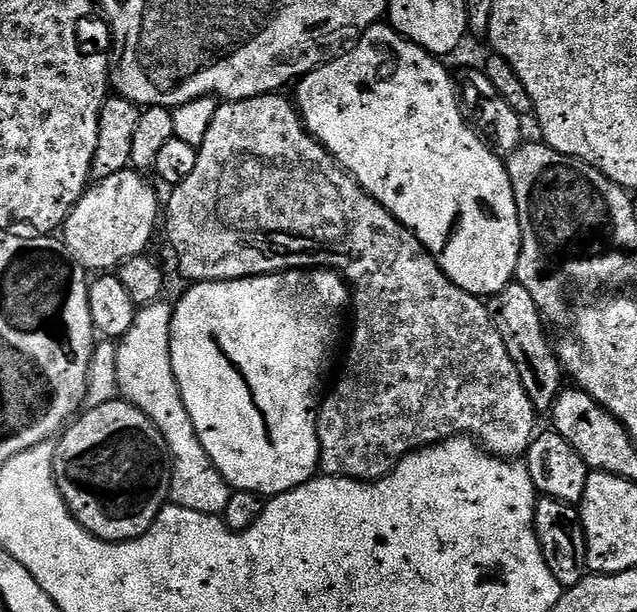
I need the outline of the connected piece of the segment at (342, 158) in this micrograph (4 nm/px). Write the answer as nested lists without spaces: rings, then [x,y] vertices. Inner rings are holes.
[[[389,24],[369,26],[367,30],[362,31],[360,37],[350,48],[351,50],[347,54],[342,54],[339,58],[334,59],[331,57],[329,60],[323,61],[321,66],[315,66],[309,74],[304,74],[297,79],[296,109],[299,118],[302,119],[303,126],[306,127],[306,132],[311,134],[336,159],[338,165],[346,173],[351,174],[357,180],[358,186],[364,188],[364,192],[368,192],[368,196],[375,198],[397,222],[414,231],[414,234],[420,240],[420,244],[424,244],[426,251],[438,262],[439,268],[461,290],[474,294],[483,300],[499,294],[505,286],[515,281],[518,272],[518,257],[522,247],[516,196],[512,188],[512,180],[506,171],[505,161],[495,154],[468,125],[467,119],[464,117],[463,107],[460,105],[459,95],[456,93],[455,79],[452,74],[450,78],[449,72],[438,63],[441,61],[435,55],[429,54],[427,50],[420,48],[416,43],[409,42]]]

